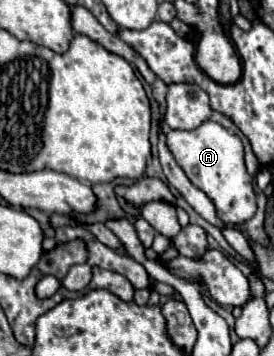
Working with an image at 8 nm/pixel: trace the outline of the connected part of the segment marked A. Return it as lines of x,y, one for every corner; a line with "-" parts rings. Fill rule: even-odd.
204,121
194,131
168,131
168,147
188,179
202,189
214,203
218,217
226,225
242,225
256,213
254,181
244,165
244,149
240,137
214,121

